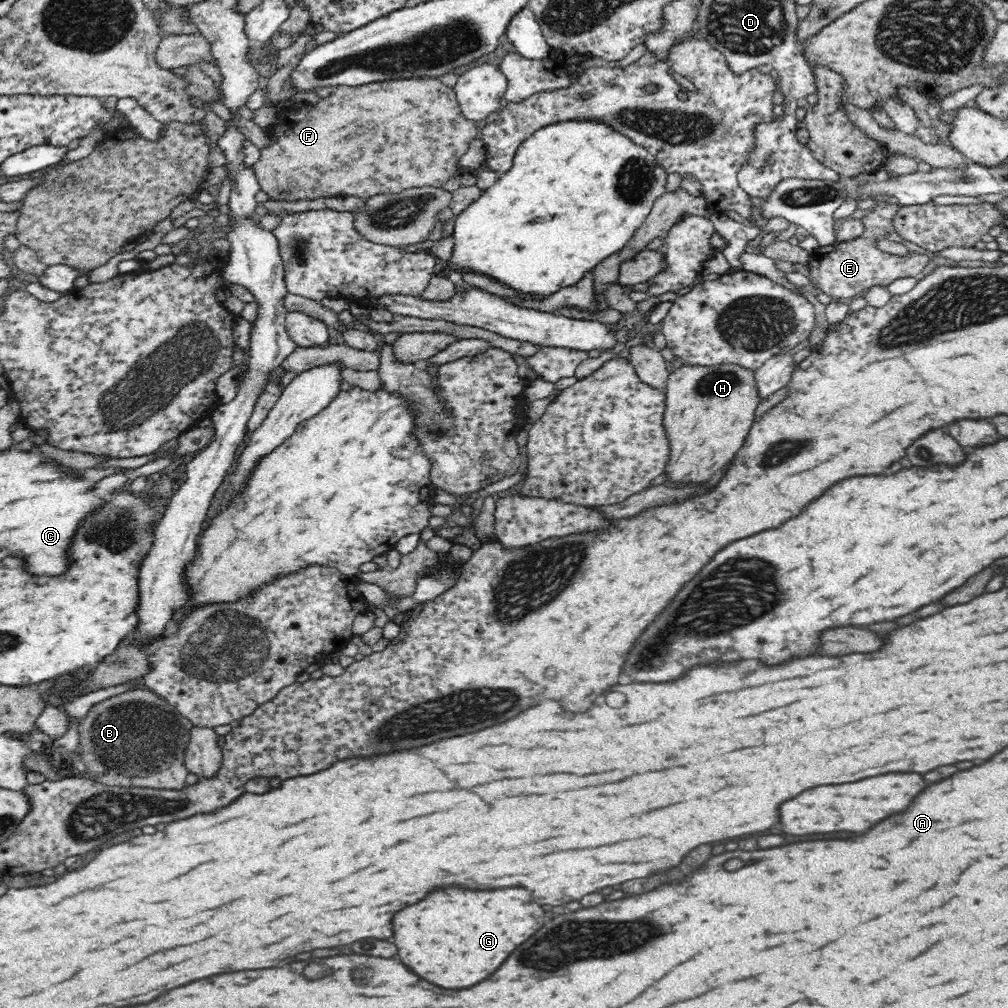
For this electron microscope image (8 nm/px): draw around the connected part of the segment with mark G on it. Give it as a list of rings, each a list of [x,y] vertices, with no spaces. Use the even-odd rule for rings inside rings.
[[[442,886],[428,892],[420,902],[410,904],[394,914],[392,938],[398,948],[398,958],[412,972],[442,988],[466,988],[490,976],[520,942],[528,940],[528,936],[540,928],[542,920],[542,908],[526,888],[508,886],[494,890],[470,890],[460,886]]]

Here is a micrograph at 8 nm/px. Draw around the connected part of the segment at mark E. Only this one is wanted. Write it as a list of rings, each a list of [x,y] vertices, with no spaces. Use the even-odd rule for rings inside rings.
[[[876,201],[876,203],[873,211],[862,220],[865,226],[862,236],[849,241],[834,242],[828,247],[820,246],[807,254],[811,274],[810,283],[834,299],[854,299],[856,294],[860,294],[862,290],[868,290],[871,286],[887,287],[898,278],[916,276],[928,265],[928,257],[917,251],[909,250],[907,253],[898,255],[884,252],[874,246],[876,238],[883,237],[894,230],[892,219],[900,206],[899,203],[896,205],[886,205],[883,201]]]

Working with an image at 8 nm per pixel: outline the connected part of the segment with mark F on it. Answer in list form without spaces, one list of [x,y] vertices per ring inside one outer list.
[[[408,78],[402,80],[386,80],[384,82],[363,84],[351,87],[338,85],[332,88],[329,96],[318,97],[316,102],[302,103],[276,113],[276,123],[270,125],[271,139],[259,148],[258,160],[249,166],[258,182],[260,192],[268,195],[274,202],[300,202],[300,200],[318,200],[318,198],[337,198],[338,196],[354,196],[361,199],[372,198],[378,194],[396,194],[410,188],[433,186],[442,188],[451,176],[458,174],[459,158],[466,152],[471,138],[480,137],[480,124],[468,120],[459,113],[459,106],[452,90],[437,78]]]

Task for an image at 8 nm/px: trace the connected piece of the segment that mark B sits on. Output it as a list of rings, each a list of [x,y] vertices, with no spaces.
[[[130,689],[110,696],[90,708],[77,728],[78,754],[91,776],[108,781],[110,785],[179,789],[185,785],[184,780],[189,774],[183,760],[192,725],[194,724],[150,689]]]

